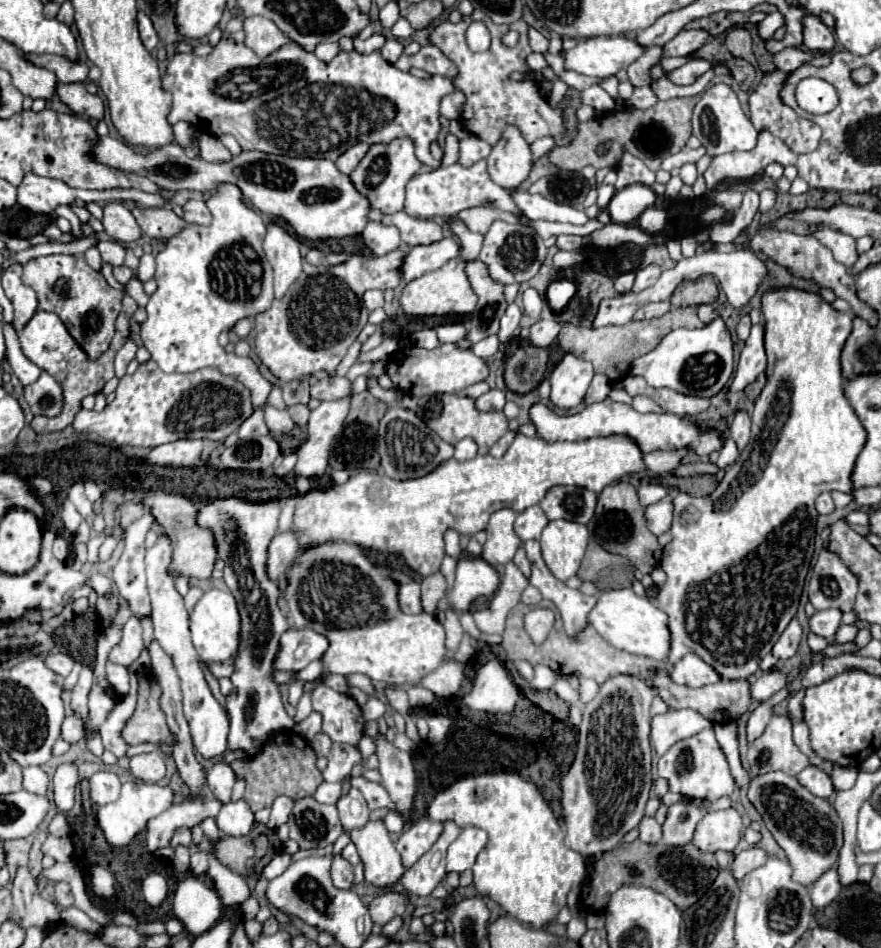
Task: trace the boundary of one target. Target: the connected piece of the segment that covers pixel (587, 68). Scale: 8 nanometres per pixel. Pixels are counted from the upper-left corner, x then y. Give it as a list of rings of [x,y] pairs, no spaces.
[[[590,37],[580,41],[574,49],[562,51],[564,67],[592,77],[610,77],[626,69],[646,49],[636,45],[632,37]]]

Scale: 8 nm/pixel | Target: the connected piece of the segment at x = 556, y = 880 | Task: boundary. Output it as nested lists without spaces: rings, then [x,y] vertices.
[[[493,771],[464,777],[462,781],[436,795],[436,799],[428,807],[428,817],[432,821],[454,821],[460,827],[474,825],[488,833],[488,843],[478,853],[478,859],[472,867],[474,885],[480,895],[494,899],[504,911],[508,911],[522,923],[542,927],[556,919],[558,911],[566,905],[568,891],[574,885],[580,885],[586,877],[586,865],[582,855],[564,845],[564,831],[536,785],[522,779],[520,774],[514,771]]]

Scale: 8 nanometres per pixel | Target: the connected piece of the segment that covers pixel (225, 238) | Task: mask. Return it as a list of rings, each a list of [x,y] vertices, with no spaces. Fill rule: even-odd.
[[[220,183],[216,187],[216,191],[208,197],[206,205],[212,213],[212,223],[206,227],[202,227],[202,225],[186,227],[182,233],[168,239],[166,247],[156,255],[158,267],[156,267],[154,279],[158,281],[158,289],[146,305],[148,317],[142,323],[142,341],[146,343],[146,349],[150,351],[152,359],[166,373],[190,373],[190,371],[198,371],[202,367],[218,367],[222,373],[234,375],[240,383],[244,383],[250,389],[254,407],[260,407],[264,411],[268,429],[274,435],[286,435],[292,431],[294,421],[286,409],[280,411],[280,409],[268,407],[266,397],[268,397],[272,385],[260,375],[256,363],[250,363],[250,359],[226,353],[224,347],[220,347],[220,343],[218,343],[218,335],[222,331],[232,329],[236,325],[236,321],[240,321],[244,317],[256,317],[258,313],[270,309],[270,303],[274,299],[272,267],[262,249],[262,241],[266,235],[264,219],[260,217],[258,211],[254,211],[244,201],[240,187],[234,187],[232,183]]]

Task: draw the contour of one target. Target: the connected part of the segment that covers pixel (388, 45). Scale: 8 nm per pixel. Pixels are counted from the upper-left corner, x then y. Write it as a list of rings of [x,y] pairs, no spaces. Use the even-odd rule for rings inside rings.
[[[390,37],[390,39],[384,43],[384,47],[380,49],[380,53],[384,55],[384,59],[386,59],[388,63],[394,63],[394,61],[402,55],[402,51],[404,51],[404,47],[402,47],[400,41],[394,39],[394,37]]]

